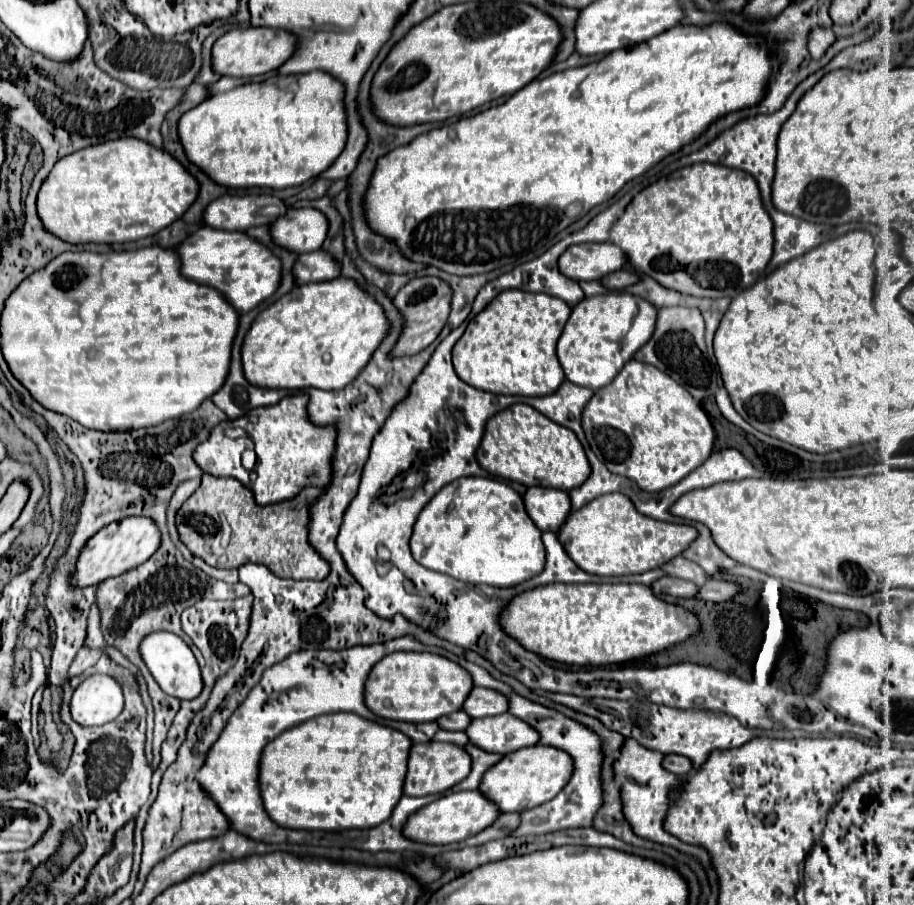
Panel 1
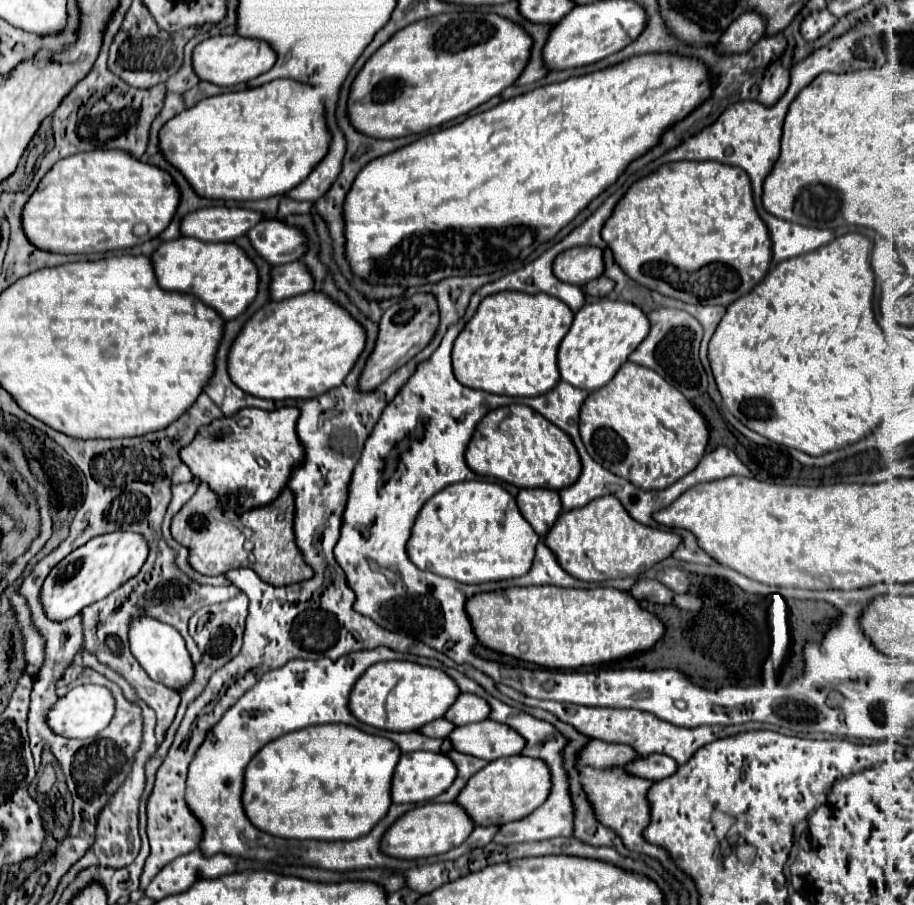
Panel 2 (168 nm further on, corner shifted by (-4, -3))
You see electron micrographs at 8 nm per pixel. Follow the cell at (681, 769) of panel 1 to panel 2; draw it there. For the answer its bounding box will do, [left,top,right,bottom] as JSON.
[624,754,678,782]

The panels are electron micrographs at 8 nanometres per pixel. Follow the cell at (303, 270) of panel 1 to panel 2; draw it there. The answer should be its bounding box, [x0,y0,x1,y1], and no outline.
[268,262,314,302]

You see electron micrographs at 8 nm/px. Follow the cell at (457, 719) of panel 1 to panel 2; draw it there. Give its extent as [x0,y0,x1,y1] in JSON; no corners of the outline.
[420,718,454,738]

